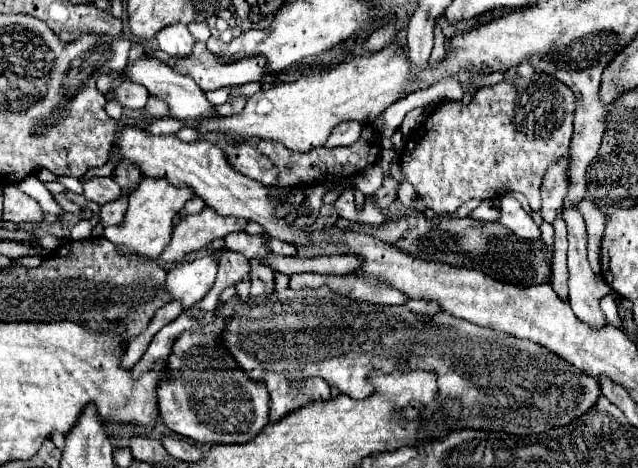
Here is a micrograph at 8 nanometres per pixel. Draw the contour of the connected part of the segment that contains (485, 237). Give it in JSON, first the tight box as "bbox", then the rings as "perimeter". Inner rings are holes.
{"bbox":[374,215,552,287],"perimeter":[[[404,215],[398,219],[390,219],[380,227],[374,227],[374,237],[386,241],[400,251],[408,253],[410,257],[422,261],[440,261],[450,263],[466,269],[476,269],[496,277],[498,281],[532,287],[538,283],[550,283],[550,269],[552,261],[546,261],[546,245],[542,239],[524,241],[516,237],[510,229],[502,227],[500,223],[490,221],[476,221],[470,217],[456,219],[456,217],[412,217]]]}

